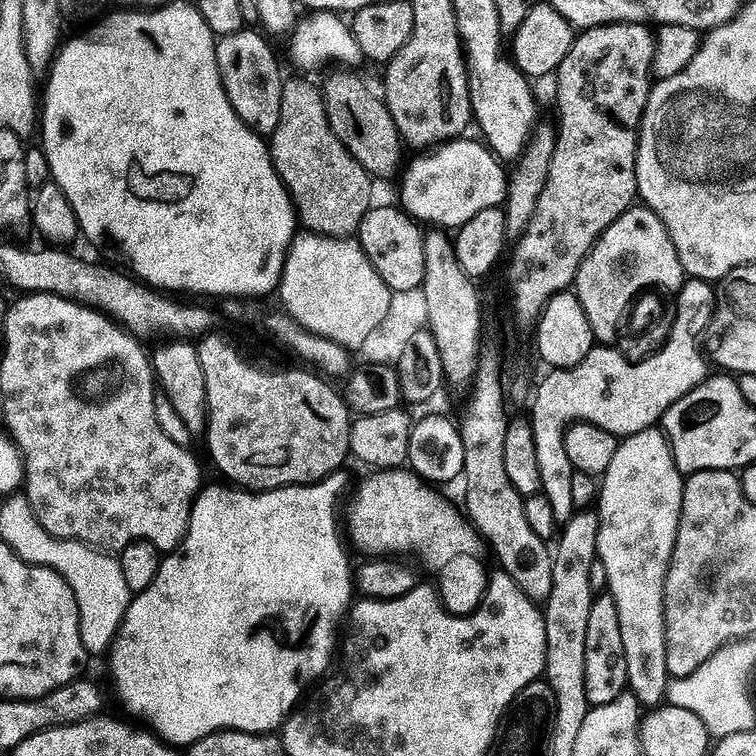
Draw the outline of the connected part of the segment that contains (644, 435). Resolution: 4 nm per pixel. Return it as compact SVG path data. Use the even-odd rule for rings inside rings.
M659 427L648 428L633 436L625 435L623 439L617 443L614 458L602 477L604 485L600 488L600 525L596 555L599 567L604 567L604 576L608 579L607 591L616 603L620 637L624 647L624 670L628 678L627 691L636 696L638 703L645 709L656 710L665 703L670 681L664 587L682 518L686 476L675 464L668 439Z

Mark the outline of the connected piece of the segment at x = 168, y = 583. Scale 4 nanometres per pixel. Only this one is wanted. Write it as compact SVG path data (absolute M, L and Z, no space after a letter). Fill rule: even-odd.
M338 471L333 476L327 476L319 484L275 488L272 492L255 493L241 490L236 486L225 486L223 483L212 484L209 488L208 485L201 487L192 507L184 540L173 552L167 553L161 559L158 578L154 578L154 586L150 586L150 590L139 593L133 599L132 605L128 607L128 613L124 615L124 623L120 625L119 632L111 641L112 648L110 644L112 676L116 679L116 686L125 706L138 719L145 720L140 722L147 725L165 744L184 750L216 732L279 733L288 717L305 699L304 687L312 683L315 685L321 678L329 675L338 652L336 631L339 628L341 631L354 603L354 563L352 564L351 558L348 557L350 548L342 535L340 499L348 488L348 480L344 475L343 471Z

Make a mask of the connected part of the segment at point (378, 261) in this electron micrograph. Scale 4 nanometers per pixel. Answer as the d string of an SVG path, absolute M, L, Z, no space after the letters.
M373 206L366 218L362 218L362 226L358 233L362 250L366 252L374 270L381 275L382 281L392 293L422 288L426 275L425 233L425 229L400 206Z

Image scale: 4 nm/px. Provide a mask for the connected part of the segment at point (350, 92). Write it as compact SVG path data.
M338 68L322 83L324 105L327 118L339 141L342 142L354 159L367 170L369 176L378 179L390 178L401 171L403 136L390 114L387 103L372 92L371 88L355 71Z

